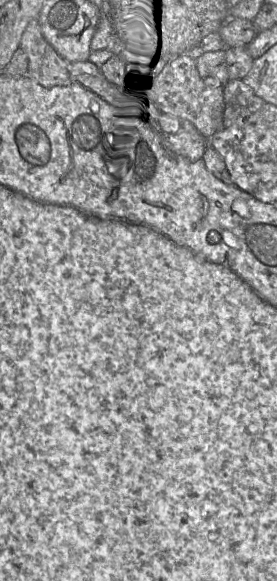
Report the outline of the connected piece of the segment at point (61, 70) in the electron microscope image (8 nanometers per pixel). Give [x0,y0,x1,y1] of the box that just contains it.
[20,18,71,88]

